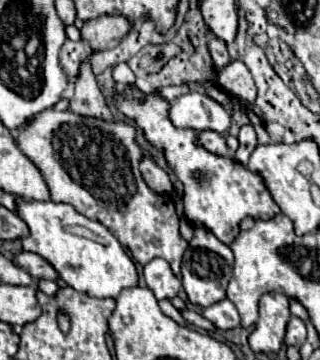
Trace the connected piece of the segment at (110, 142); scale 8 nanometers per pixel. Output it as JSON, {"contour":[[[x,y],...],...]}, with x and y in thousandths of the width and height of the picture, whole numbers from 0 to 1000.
{"contour":[[[147,303],[141,314],[109,319],[59,369],[53,369],[59,414],[122,464],[134,497],[153,514],[159,553],[178,564],[222,569],[241,592],[272,608],[309,614],[328,625],[384,686],[403,692],[422,725],[441,736],[466,731],[484,714],[509,714],[528,725],[541,758],[559,769],[566,719],[584,692],[584,669],[559,647],[559,597],[547,586],[547,564],[528,542],[484,536],[434,475],[434,447],[447,436],[441,408],[428,403],[428,364],[416,347],[391,336],[322,336],[297,325],[253,325],[222,308],[172,308]]]}

